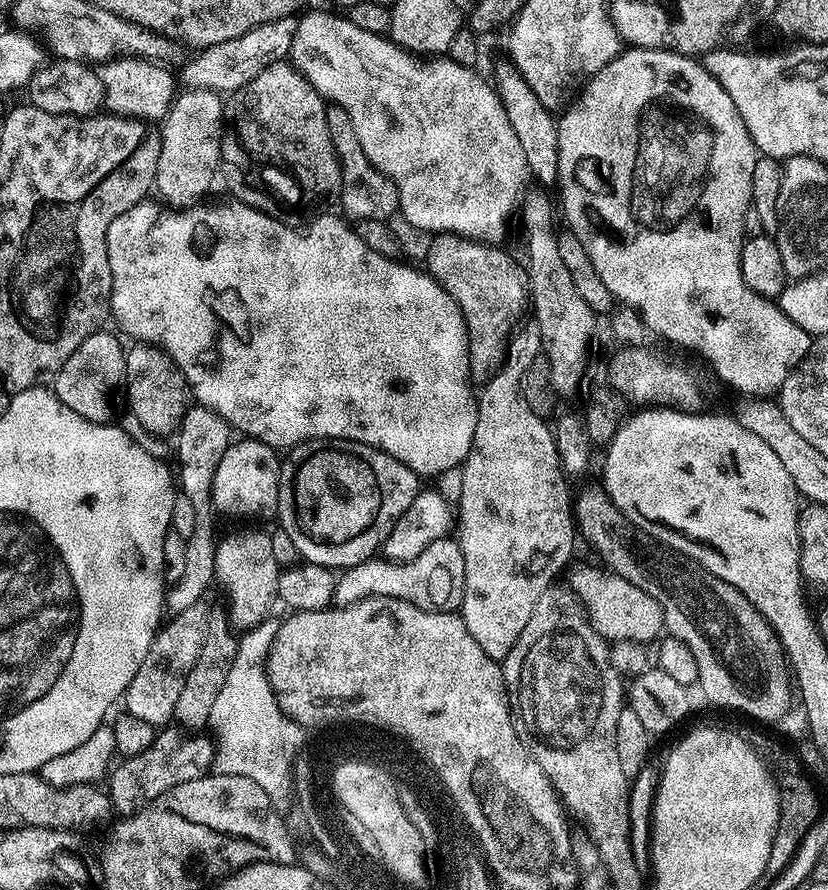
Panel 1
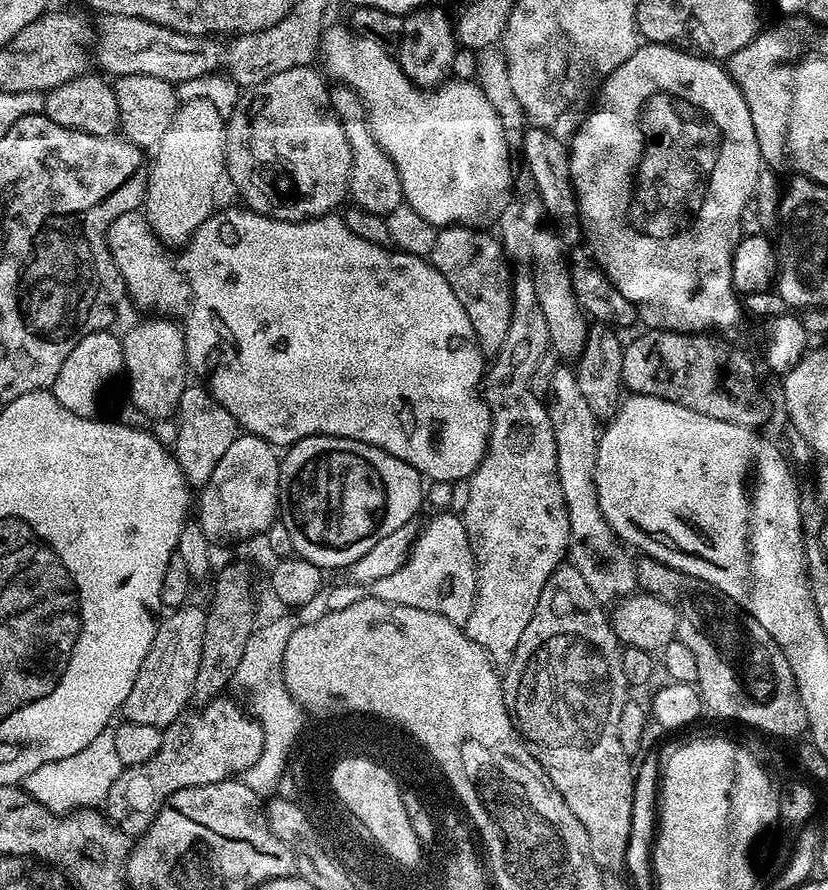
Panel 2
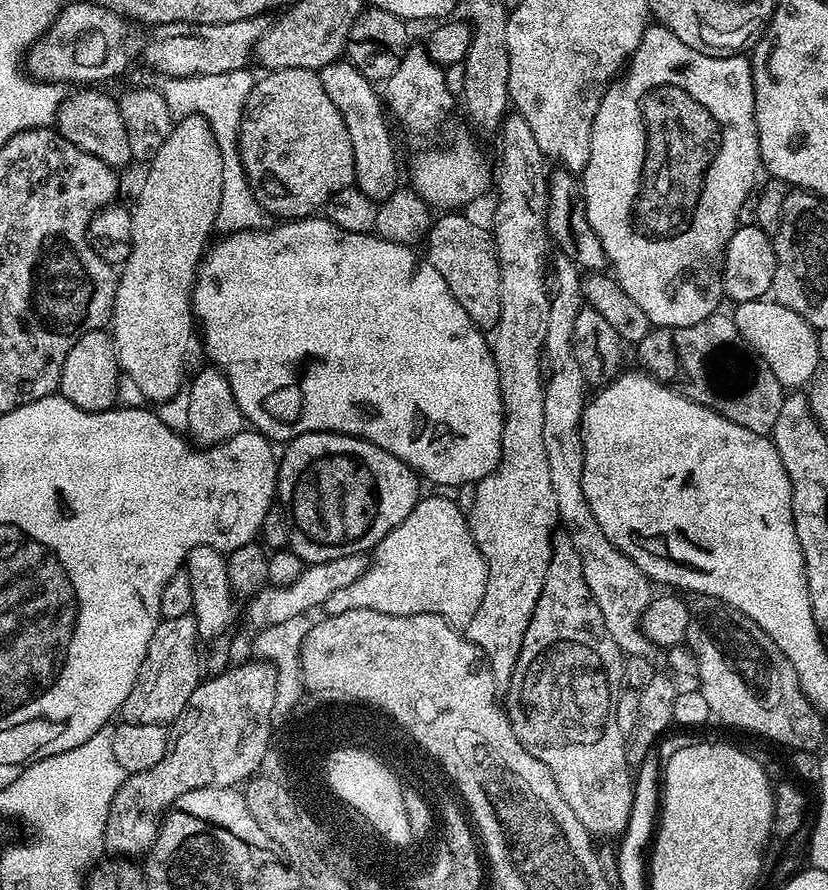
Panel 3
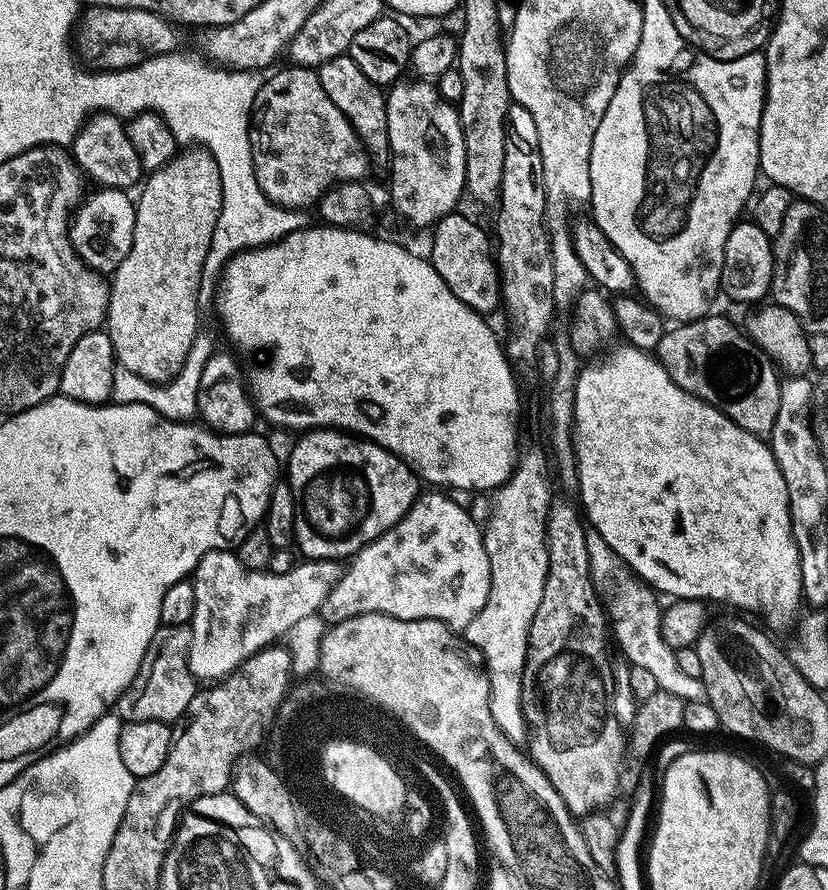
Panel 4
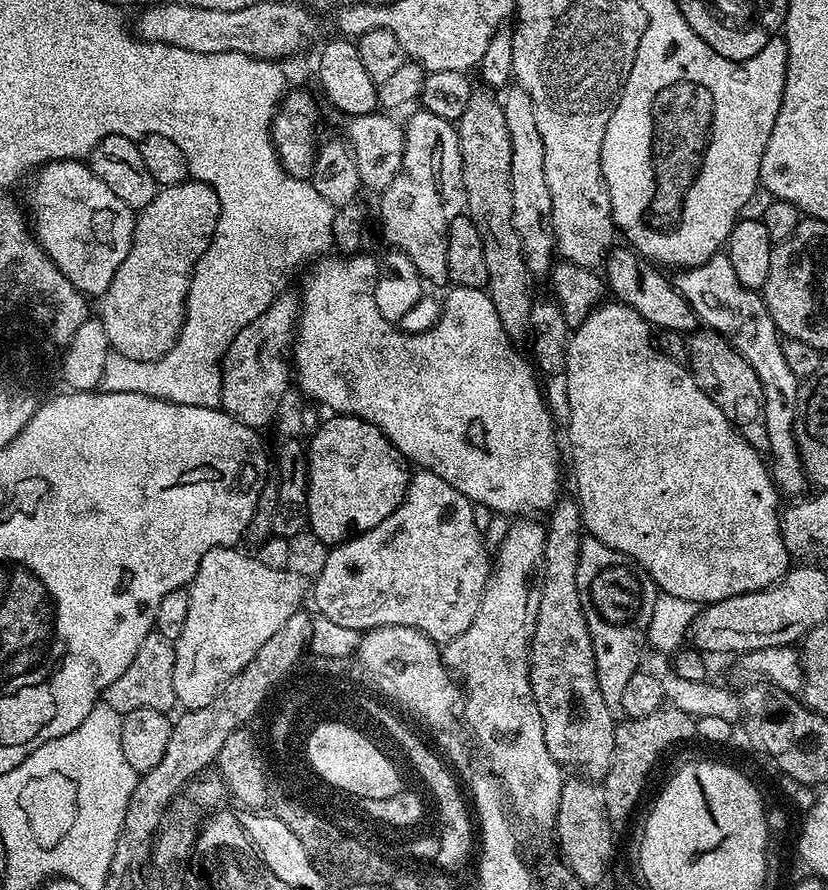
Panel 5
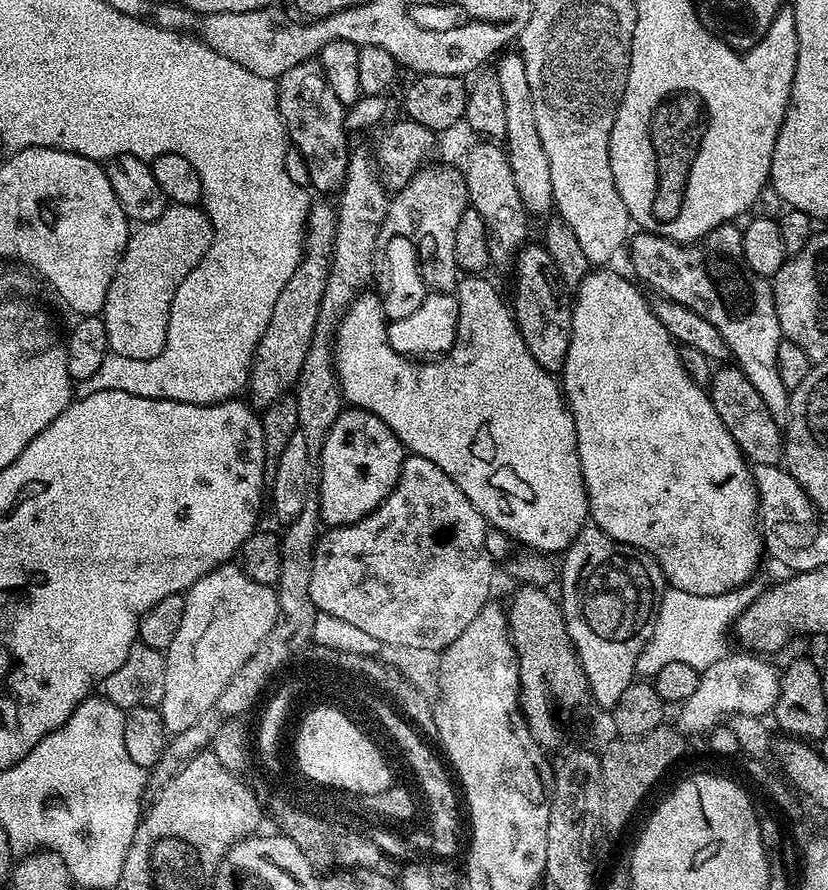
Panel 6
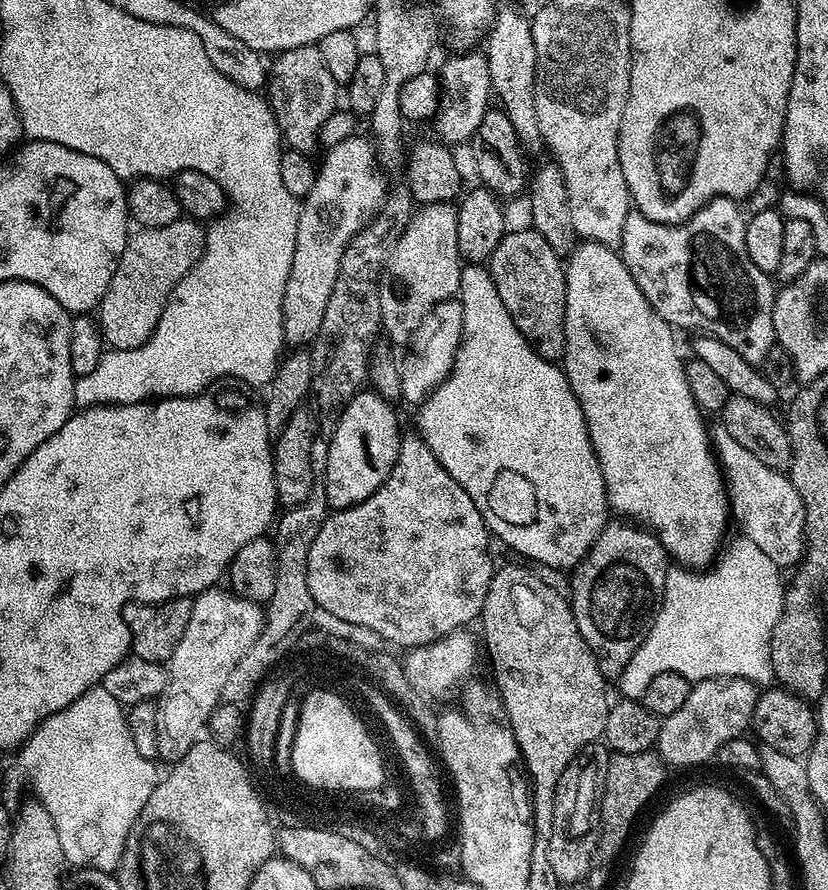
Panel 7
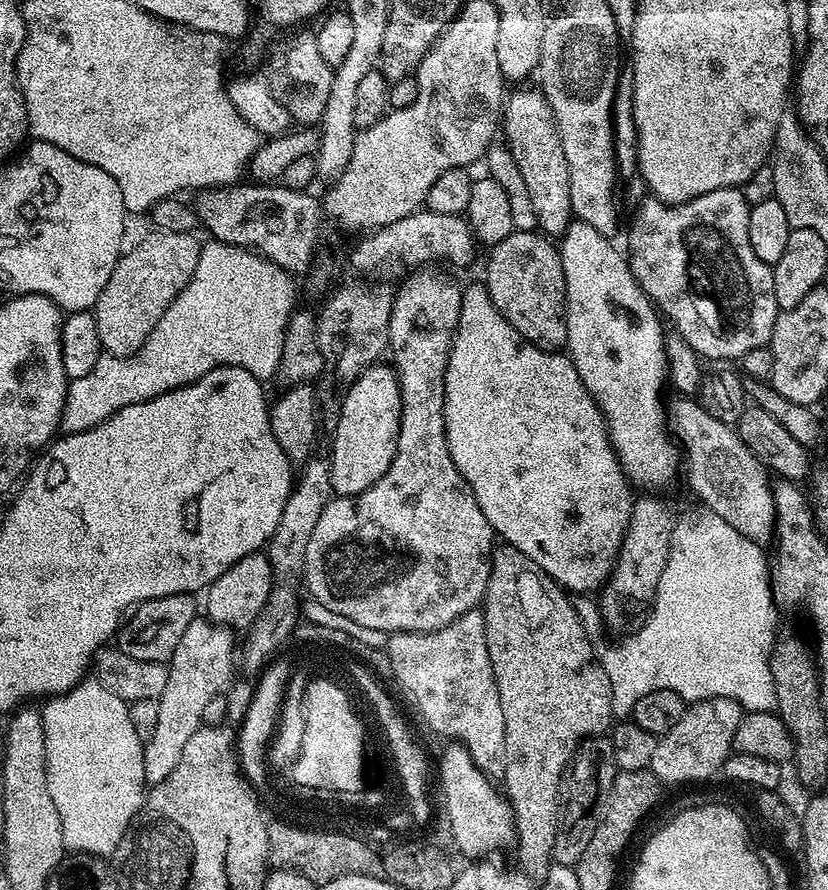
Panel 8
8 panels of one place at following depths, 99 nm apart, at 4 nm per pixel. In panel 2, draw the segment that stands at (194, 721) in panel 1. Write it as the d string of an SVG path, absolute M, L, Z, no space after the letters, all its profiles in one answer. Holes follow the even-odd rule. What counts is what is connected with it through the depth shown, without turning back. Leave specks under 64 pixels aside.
M244 562L226 565L215 573L216 582L212 590L212 600L206 606L206 627L202 636L201 661L192 691L193 701L205 705L216 699L235 679L238 664L242 660L246 642L255 629L254 600L252 598L252 572Z

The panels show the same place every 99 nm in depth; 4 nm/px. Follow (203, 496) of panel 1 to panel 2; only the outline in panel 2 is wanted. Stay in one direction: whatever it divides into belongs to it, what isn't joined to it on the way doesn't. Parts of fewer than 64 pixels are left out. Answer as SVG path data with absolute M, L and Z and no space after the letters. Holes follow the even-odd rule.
M188 386L185 387L180 399L175 420L177 428L174 455L176 461L180 463L184 479L192 486L207 485L208 479L214 474L214 466L218 466L222 454L226 454L226 450L230 450L230 446L234 446L238 435L236 419L232 417L230 410L226 410L226 406L222 406L222 402L212 396L207 387L192 388L192 386Z

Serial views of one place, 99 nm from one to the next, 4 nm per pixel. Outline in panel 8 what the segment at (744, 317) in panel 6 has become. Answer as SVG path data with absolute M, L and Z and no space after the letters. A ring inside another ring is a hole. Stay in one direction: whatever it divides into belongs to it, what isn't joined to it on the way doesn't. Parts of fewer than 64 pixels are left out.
M719 188L687 200L685 204L671 206L651 194L645 197L628 232L626 259L638 286L642 286L667 323L676 327L673 328L675 335L683 338L705 361L736 362L755 347L767 345L772 338L778 311L774 278L770 265L762 262L762 258L754 254L754 246L750 246L750 206L743 191L740 188Z

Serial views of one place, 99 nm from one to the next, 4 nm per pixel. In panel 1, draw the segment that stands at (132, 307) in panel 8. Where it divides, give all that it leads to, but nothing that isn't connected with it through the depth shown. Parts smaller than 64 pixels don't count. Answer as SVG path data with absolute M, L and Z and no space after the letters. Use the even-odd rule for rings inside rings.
M189 88L181 91L172 101L172 108L162 121L162 127L158 135L162 138L162 150L158 154L158 174L154 185L155 191L160 191L161 196L170 206L190 206L208 192L212 179L218 176L218 169L222 164L220 155L220 142L224 131L224 110L226 104L221 93L210 90L198 90ZM132 346L126 355L126 396L132 416L148 432L156 436L168 436L177 431L190 407L190 389L186 378L177 372L175 364L161 348Z

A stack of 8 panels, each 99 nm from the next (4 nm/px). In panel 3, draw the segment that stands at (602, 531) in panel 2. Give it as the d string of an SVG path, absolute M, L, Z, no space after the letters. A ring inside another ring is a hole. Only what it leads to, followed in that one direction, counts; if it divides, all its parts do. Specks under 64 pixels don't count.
M557 255L555 259L556 269L553 272L551 269L550 272L550 314L546 322L546 338L542 353L543 359L548 360L551 366L544 381L542 418L542 438L546 442L546 458L550 462L550 483L554 485L554 498L558 498L560 524L563 531L570 534L578 558L582 558L582 574L586 574L586 586L590 586L590 594L594 594L598 610L602 610L602 622L606 622L610 638L614 638L614 642L625 657L648 656L654 646L642 631L640 620L654 599L653 585L644 575L644 571L630 557L622 554L622 550L618 550L614 542L606 538L606 534L602 534L602 526L598 526L598 518L594 518L582 488L582 425L586 407L586 381L582 374L582 366L578 366L578 358L574 358L572 349L574 318L578 318L585 303L581 284L582 272L570 258Z

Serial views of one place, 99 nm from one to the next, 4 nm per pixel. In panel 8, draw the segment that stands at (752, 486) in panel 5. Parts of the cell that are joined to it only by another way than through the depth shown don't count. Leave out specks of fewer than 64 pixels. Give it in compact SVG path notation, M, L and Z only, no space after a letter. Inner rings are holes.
M573 219L571 228L559 241L568 303L566 352L608 423L608 436L612 439L612 448L620 465L624 467L624 475L637 489L664 490L660 488L666 487L678 476L682 464L682 453L666 423L666 404L664 408L664 384L666 388L669 379L665 325L656 305L649 300L642 286L638 286L625 253L621 249L619 252L608 240L611 239L605 233L594 230L594 226Z

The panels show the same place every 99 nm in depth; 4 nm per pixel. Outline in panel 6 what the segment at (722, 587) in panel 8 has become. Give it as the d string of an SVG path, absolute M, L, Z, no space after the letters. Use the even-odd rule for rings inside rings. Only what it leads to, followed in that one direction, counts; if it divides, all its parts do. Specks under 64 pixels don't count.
M749 582L743 588L735 588L717 596L686 594L686 590L669 587L656 611L652 636L636 663L637 673L644 678L655 678L666 662L686 662L686 666L703 670L718 662L718 658L729 655L728 640L730 644L730 633L736 620L758 595L758 588L754 585Z

